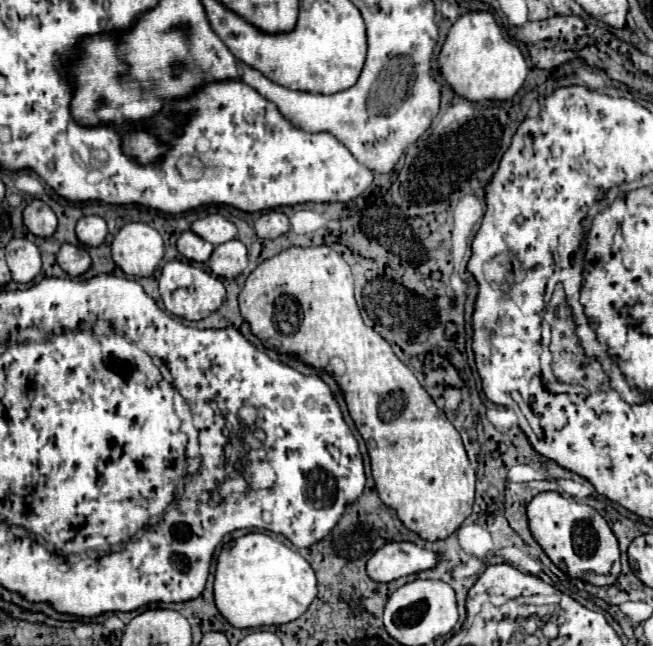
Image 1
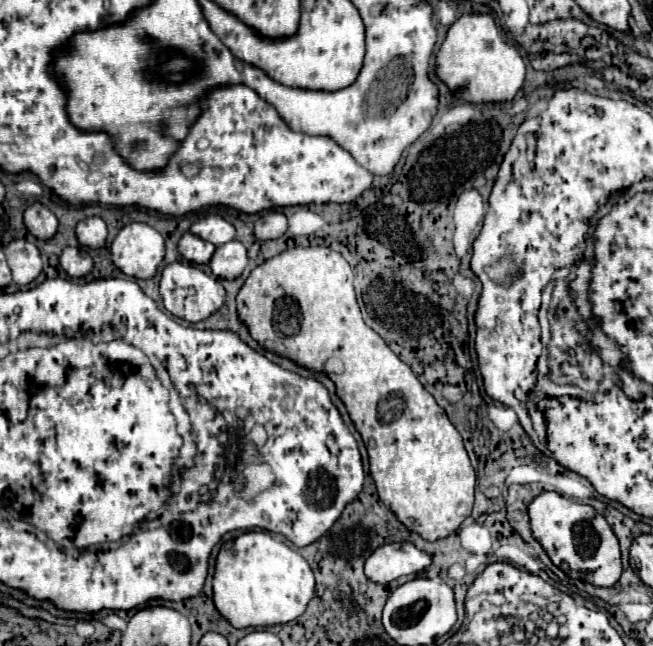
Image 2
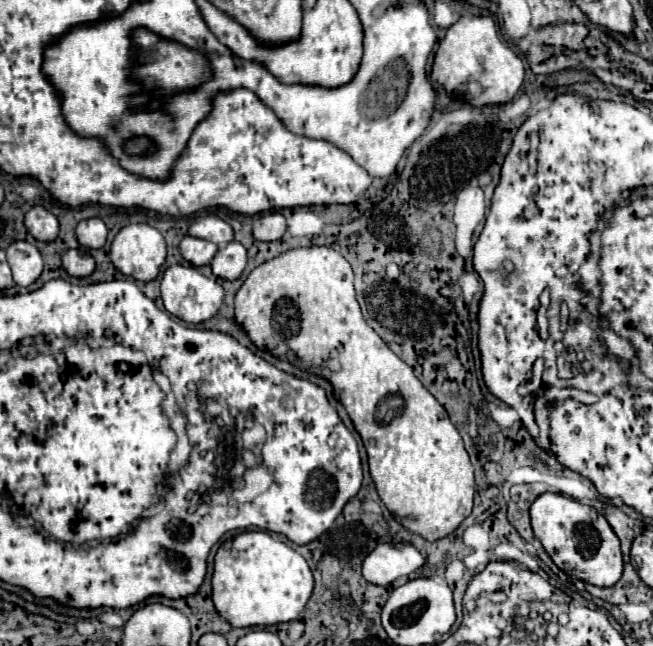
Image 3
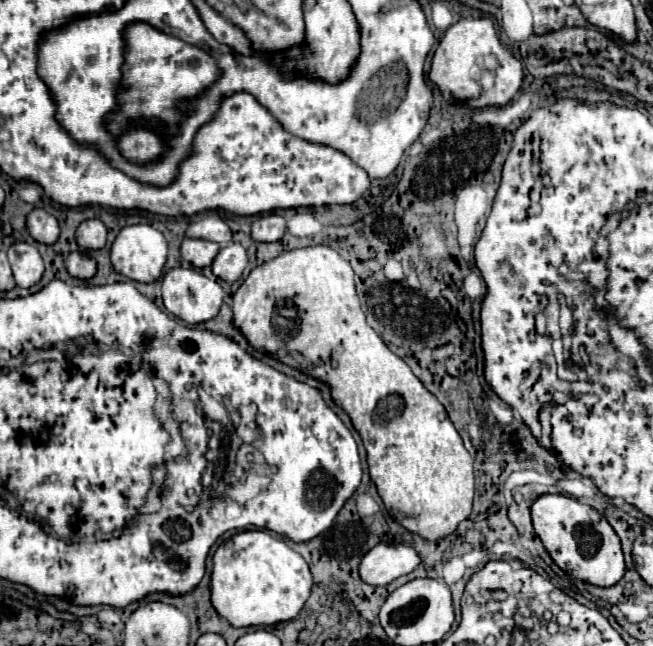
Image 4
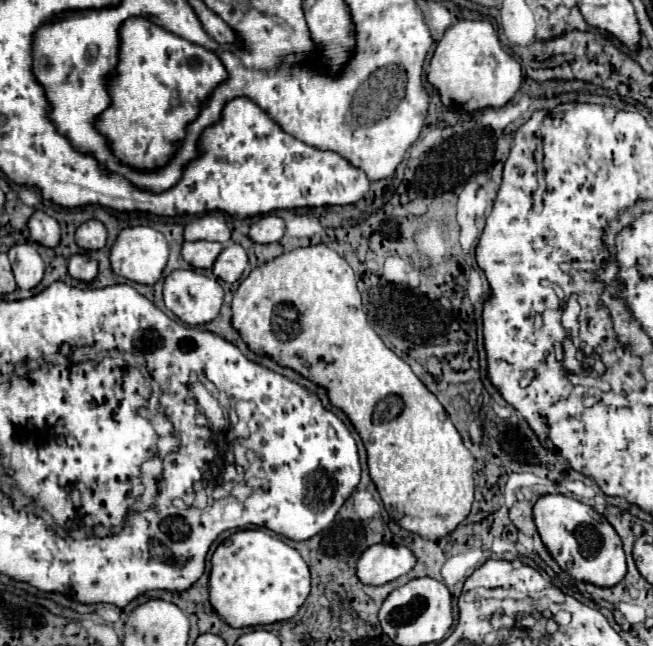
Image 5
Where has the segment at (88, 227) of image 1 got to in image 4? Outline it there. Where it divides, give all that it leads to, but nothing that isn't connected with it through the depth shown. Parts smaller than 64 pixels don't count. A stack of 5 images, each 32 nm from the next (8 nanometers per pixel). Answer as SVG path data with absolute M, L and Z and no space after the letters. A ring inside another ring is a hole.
M86 220L76 230L76 242L84 250L98 250L106 244L106 226L100 220Z

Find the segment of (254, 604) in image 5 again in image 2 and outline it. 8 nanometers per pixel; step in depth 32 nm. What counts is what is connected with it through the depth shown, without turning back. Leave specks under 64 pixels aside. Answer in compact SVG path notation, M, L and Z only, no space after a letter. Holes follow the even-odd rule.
M244 532L228 546L222 546L214 568L216 610L234 628L274 626L296 620L314 596L314 576L308 562L268 532Z

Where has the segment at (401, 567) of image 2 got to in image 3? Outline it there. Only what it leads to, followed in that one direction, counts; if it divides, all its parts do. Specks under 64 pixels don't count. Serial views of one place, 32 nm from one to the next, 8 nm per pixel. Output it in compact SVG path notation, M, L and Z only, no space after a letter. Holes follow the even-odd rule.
M378 544L362 562L362 576L370 584L388 586L392 580L400 576L408 576L426 564L426 558L412 544Z

